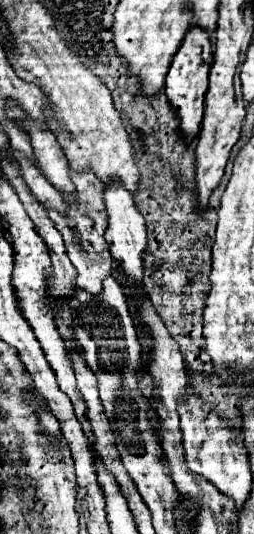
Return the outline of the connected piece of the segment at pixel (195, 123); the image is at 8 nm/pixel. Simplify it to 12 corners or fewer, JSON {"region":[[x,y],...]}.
{"region":[[191,24],[167,74],[181,130],[201,128],[213,44]]}

